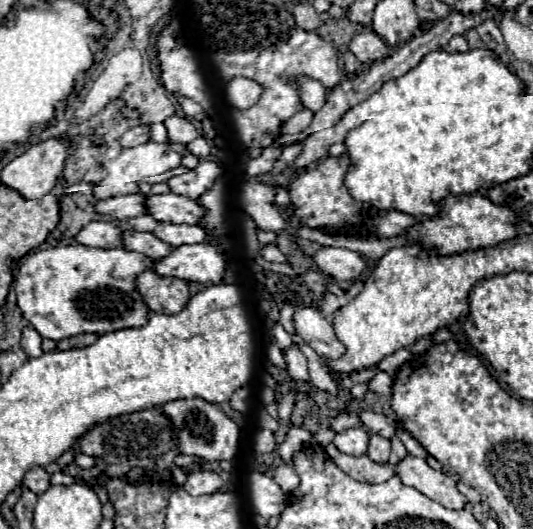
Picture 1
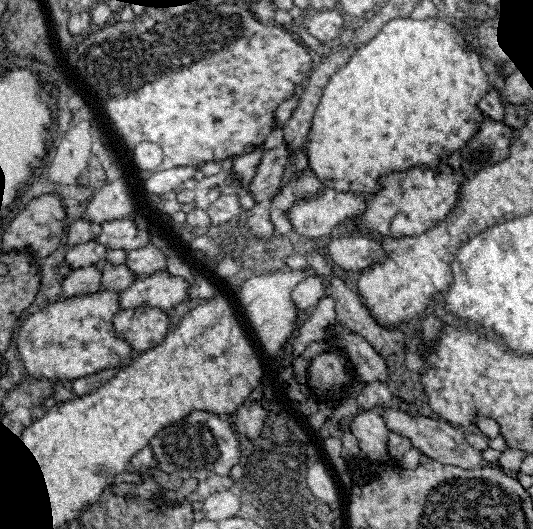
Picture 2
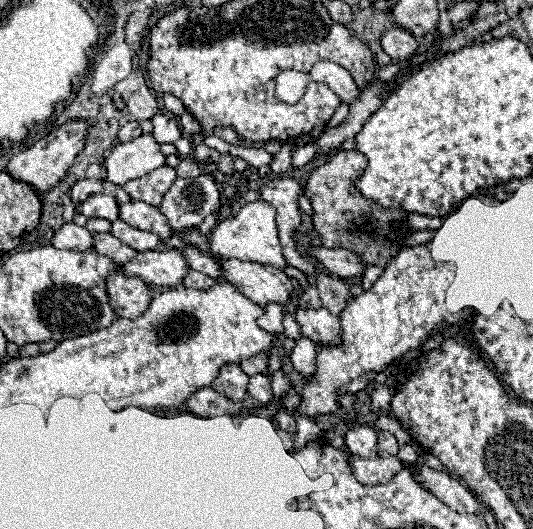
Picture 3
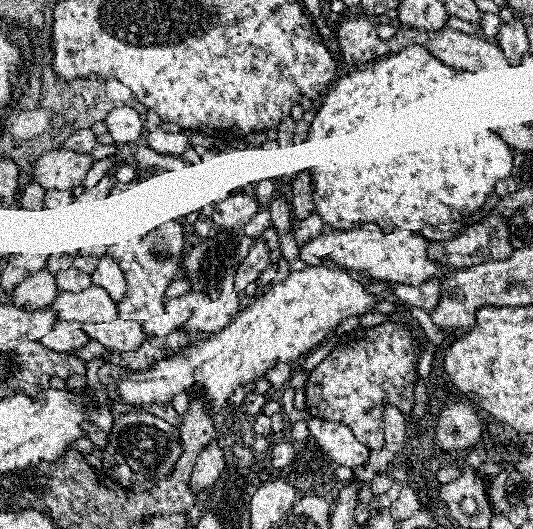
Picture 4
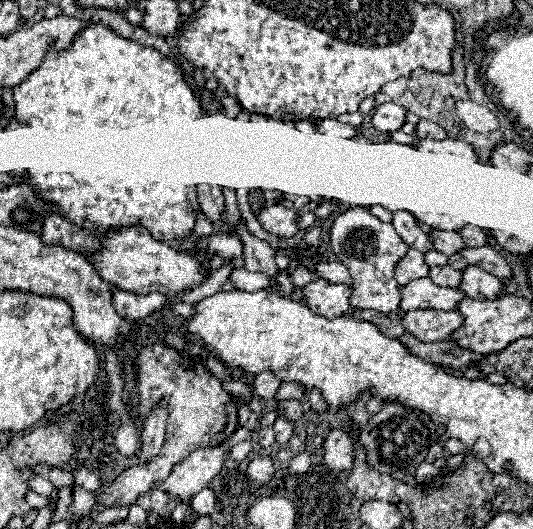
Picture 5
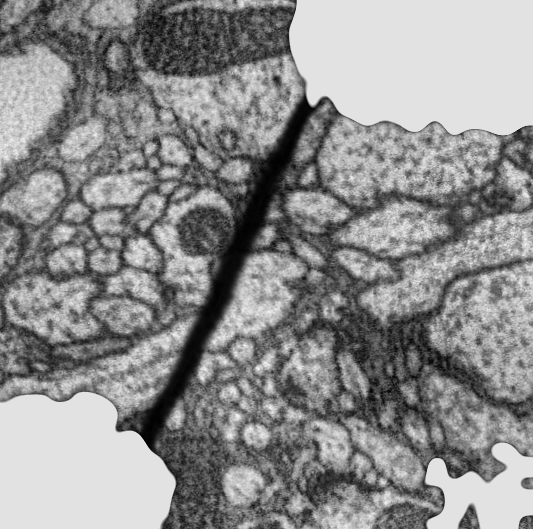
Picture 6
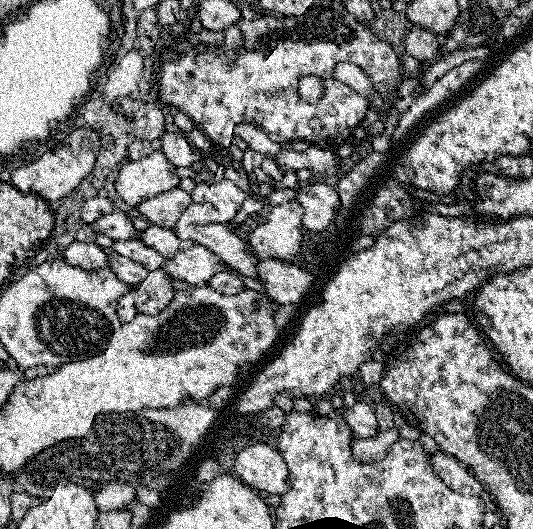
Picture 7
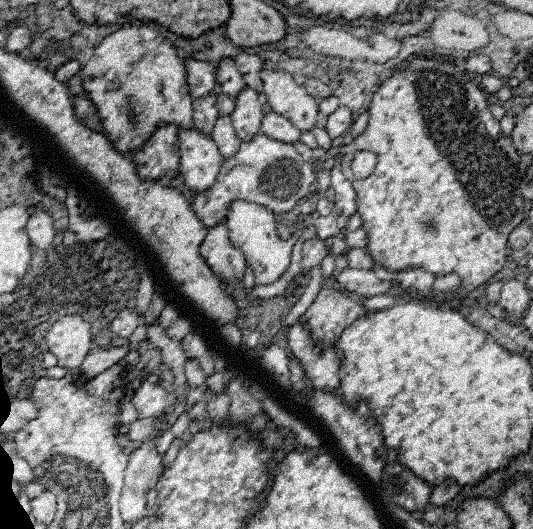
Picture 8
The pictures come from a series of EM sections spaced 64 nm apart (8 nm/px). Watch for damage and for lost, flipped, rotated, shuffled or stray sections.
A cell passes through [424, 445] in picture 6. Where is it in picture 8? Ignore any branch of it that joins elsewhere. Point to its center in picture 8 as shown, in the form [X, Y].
[203, 500]

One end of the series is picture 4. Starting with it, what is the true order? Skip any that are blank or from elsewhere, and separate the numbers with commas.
4, 5, 6, 2, 8, 1, 3, 7

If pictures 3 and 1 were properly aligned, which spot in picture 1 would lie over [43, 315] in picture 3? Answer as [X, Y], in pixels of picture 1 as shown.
[75, 310]

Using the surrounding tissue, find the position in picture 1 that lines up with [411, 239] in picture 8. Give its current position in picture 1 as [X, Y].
[246, 115]

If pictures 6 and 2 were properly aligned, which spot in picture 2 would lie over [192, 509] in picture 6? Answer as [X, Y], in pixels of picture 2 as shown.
[281, 518]

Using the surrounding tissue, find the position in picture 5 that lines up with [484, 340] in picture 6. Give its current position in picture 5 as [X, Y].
[30, 366]

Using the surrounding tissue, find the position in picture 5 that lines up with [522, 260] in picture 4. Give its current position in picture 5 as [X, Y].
[29, 246]

